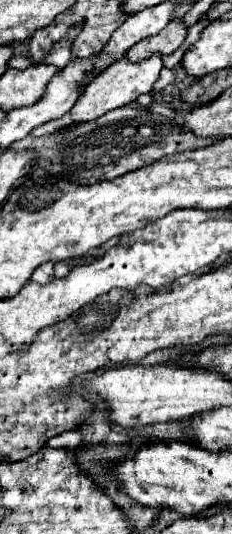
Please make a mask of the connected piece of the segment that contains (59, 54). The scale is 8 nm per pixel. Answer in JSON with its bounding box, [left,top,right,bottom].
[44,28,78,68]

